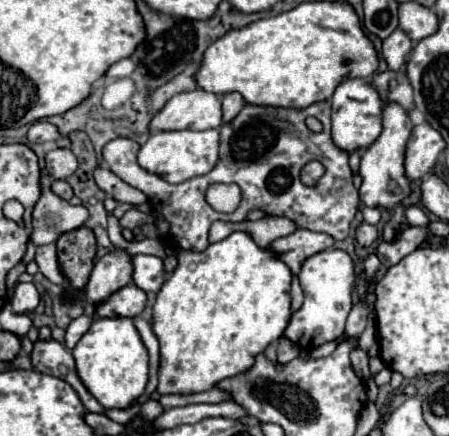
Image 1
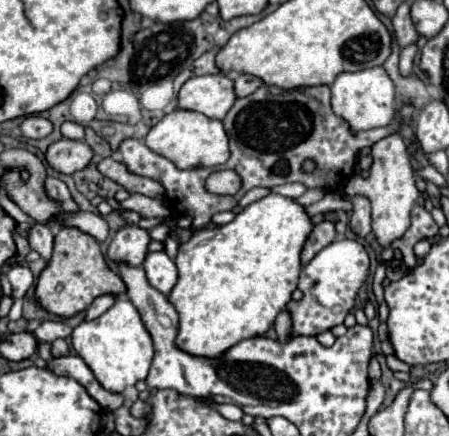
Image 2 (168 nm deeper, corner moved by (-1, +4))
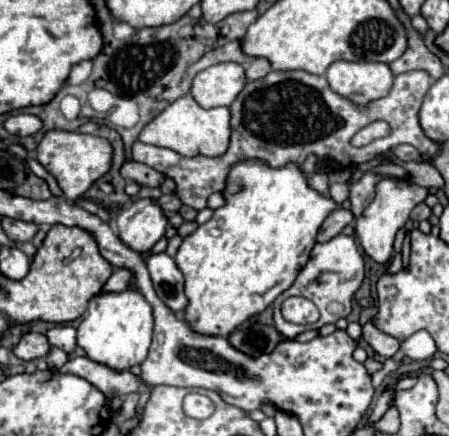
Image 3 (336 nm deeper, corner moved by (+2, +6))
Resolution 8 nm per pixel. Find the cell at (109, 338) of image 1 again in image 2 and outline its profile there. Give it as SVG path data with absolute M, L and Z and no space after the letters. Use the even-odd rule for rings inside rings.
M120 295L120 299L116 299L116 303L98 319L82 321L72 331L72 345L84 363L92 369L98 383L112 393L122 393L126 387L144 381L154 357L150 333L146 331L138 309L126 295Z

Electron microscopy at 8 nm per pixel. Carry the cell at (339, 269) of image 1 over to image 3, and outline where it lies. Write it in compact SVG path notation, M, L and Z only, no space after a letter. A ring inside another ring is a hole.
M341 233L341 235L333 237L331 241L317 243L313 247L313 251L311 251L311 257L309 257L307 265L297 275L295 283L275 299L275 303L273 303L273 309L275 309L275 327L285 337L293 339L295 335L299 335L299 333L303 333L307 329L321 329L327 323L335 323L337 319L347 317L351 313L351 297L361 287L363 277L365 277L365 265L363 265L363 255L359 253L359 245L357 245L355 237ZM293 295L307 297L307 299L311 299L317 305L317 309L321 313L321 317L319 317L317 323L313 323L313 325L293 325L293 323L289 323L289 321L283 319L283 315L281 315L281 303L287 297L293 297ZM337 307L343 307L343 309L335 311Z

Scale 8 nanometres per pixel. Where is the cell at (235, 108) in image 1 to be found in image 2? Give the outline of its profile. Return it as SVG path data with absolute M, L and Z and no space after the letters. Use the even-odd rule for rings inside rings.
M240 75L240 77L236 77L236 81L234 81L236 97L238 97L238 99L248 97L248 95L250 95L252 91L256 91L260 85L262 85L260 79L256 79L256 77L252 77L252 75Z

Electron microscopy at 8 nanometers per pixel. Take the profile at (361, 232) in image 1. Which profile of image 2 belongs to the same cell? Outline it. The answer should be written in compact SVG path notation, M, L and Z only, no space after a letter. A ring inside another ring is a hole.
M352 197L350 199L354 209L350 217L350 229L358 237L366 237L372 231L372 219L370 219L370 201L366 197Z

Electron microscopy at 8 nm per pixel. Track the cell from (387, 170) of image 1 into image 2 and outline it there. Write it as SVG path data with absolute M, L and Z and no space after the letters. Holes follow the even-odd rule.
M390 133L372 145L370 151L372 165L366 179L350 179L346 185L346 195L364 195L372 203L372 233L382 247L388 247L394 239L402 237L410 225L410 209L416 205L420 191L416 187L416 175L410 165L410 155L400 133Z

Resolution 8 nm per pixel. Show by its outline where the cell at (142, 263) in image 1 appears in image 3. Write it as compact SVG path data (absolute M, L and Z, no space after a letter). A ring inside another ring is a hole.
M159 253L159 255L149 255L145 265L149 269L157 297L177 317L181 317L189 301L185 297L185 277L175 265L175 259L169 257L167 253Z

